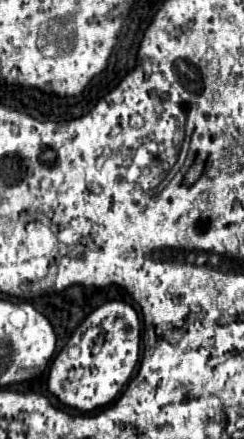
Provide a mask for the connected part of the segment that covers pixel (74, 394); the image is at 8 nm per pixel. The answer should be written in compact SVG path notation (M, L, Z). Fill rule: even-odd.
M107 301L97 309L93 310L81 325L77 327L77 331L73 333L73 337L67 341L67 345L61 349L61 353L55 357L51 369L49 369L49 379L47 379L47 389L67 407L77 409L81 413L99 409L109 405L111 401L117 399L117 395L121 393L121 389L125 387L125 383L129 381L133 369L137 366L141 357L141 320L137 317L135 309L123 301ZM85 328L87 329L87 339L91 339L91 349L89 349L89 357L85 359Z

